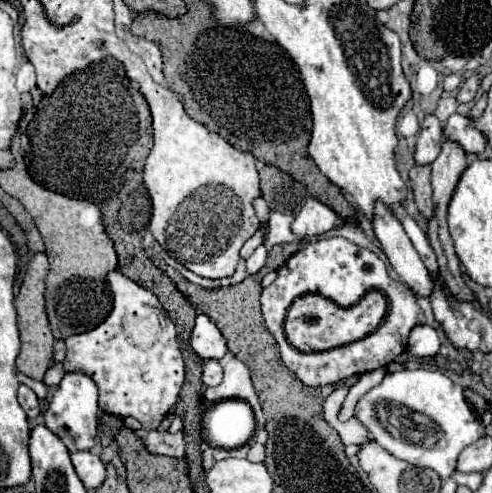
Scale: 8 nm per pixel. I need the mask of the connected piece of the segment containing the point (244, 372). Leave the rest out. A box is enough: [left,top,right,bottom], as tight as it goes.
[203,357,265,429]

